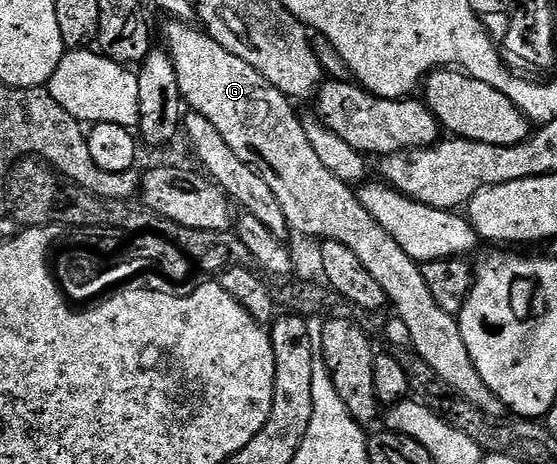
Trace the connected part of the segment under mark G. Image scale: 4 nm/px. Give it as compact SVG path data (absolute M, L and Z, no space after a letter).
M167 20L163 26L163 38L167 41L165 49L173 60L173 68L177 68L177 88L184 103L194 113L205 116L205 120L209 120L209 124L213 124L213 128L221 132L225 144L229 144L229 148L237 152L237 157L245 160L245 164L249 164L249 168L257 171L261 180L265 180L265 184L273 188L273 196L277 196L281 212L285 212L285 220L294 233L296 230L307 238L345 244L345 248L349 248L353 256L357 256L357 260L365 264L369 276L373 276L373 280L381 284L388 303L392 307L395 305L394 317L405 320L405 325L409 327L410 349L418 354L421 360L425 360L429 368L433 368L438 381L450 388L456 396L469 400L469 404L481 408L481 412L485 412L490 418L504 417L504 402L488 388L485 380L481 380L469 356L469 348L465 348L458 317L445 312L445 308L437 304L431 286L425 284L422 265L409 257L405 248L401 248L401 244L397 244L397 240L389 236L389 232L385 232L381 224L377 224L375 217L361 204L358 193L348 183L337 180L337 176L333 176L333 172L329 172L329 168L321 164L317 152L313 152L313 144L309 144L309 136L305 136L303 118L295 115L295 110L291 107L294 106L292 99L285 97L277 88L273 88L273 84L269 84L269 80L265 80L265 76L261 76L257 68L245 64L241 56L233 56L233 52L221 48L217 40L210 38L202 29L194 30L195 28L190 22L178 20Z

